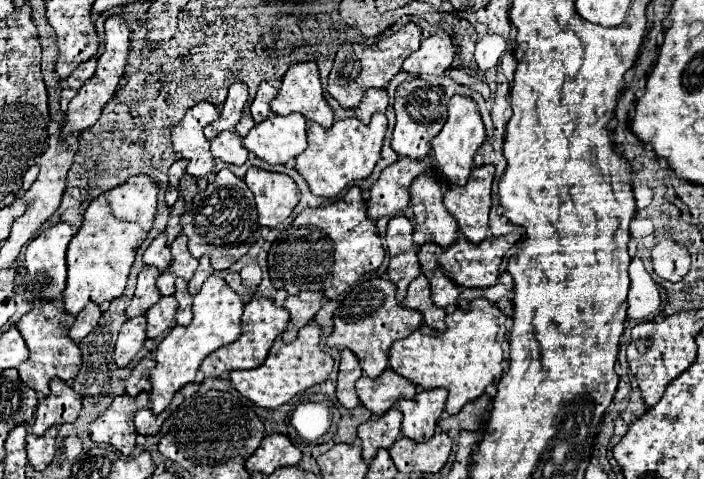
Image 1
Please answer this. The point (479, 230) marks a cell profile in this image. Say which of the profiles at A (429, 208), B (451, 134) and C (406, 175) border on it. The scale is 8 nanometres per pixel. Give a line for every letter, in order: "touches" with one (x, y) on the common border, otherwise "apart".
A: touches (450, 214)
B: touches (466, 182)
C: apart

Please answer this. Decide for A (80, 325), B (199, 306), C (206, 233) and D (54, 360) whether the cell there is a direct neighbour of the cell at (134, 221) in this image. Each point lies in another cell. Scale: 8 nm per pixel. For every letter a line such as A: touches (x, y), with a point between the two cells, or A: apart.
A: touches (86, 304)
B: apart
C: apart
D: touches (67, 311)

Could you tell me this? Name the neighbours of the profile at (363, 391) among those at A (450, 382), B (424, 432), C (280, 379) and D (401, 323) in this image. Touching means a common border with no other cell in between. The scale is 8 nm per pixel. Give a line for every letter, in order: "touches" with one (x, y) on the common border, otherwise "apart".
A: touches (404, 377)
B: touches (406, 398)
C: apart
D: touches (375, 377)

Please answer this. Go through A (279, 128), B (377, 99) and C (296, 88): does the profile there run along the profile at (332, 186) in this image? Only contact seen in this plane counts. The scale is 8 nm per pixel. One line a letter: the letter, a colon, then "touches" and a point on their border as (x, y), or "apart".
A: touches (306, 141)
B: touches (370, 118)
C: touches (321, 125)

